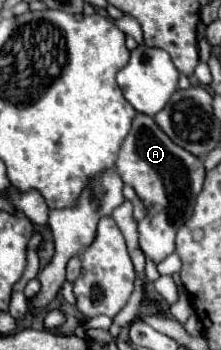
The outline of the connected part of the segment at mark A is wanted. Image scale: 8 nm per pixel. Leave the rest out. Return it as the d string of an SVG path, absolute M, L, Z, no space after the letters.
M137 114L131 124L119 158L117 174L121 180L131 186L137 198L145 204L147 216L137 224L139 228L139 246L153 260L161 262L175 250L175 234L189 220L195 196L199 196L205 180L203 162L191 152L179 148L153 120L153 116Z

